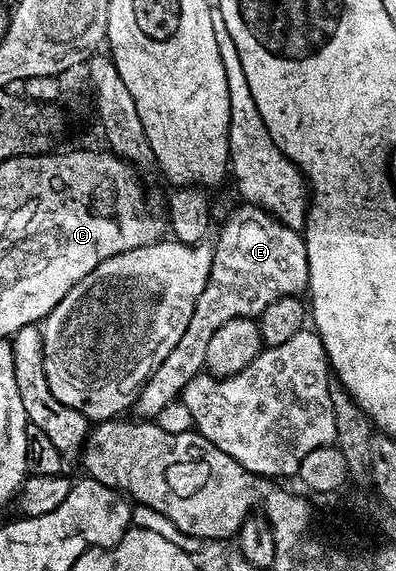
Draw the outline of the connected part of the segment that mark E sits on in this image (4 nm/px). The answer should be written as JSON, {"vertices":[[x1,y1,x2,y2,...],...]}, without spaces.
{"vertices":[[250,205,242,206,224,221,219,236,213,239,211,272,205,281,205,289,201,289,201,297,197,297,197,305,193,305,193,317,189,317,189,325,185,325,185,333,181,333,177,345,173,345,169,357,165,357,165,361,159,363,147,382,139,388,139,394,135,396,133,404,133,411,139,414,136,416,158,417,161,409,165,409,165,405,176,402,183,386,204,370,205,348,209,345,209,337,213,337,213,333,217,333,217,329,221,329,225,321,255,319,265,309,269,309,273,301,284,299,286,295,299,297,307,291,309,261,302,234,289,229,289,225,285,225,268,211]]}

